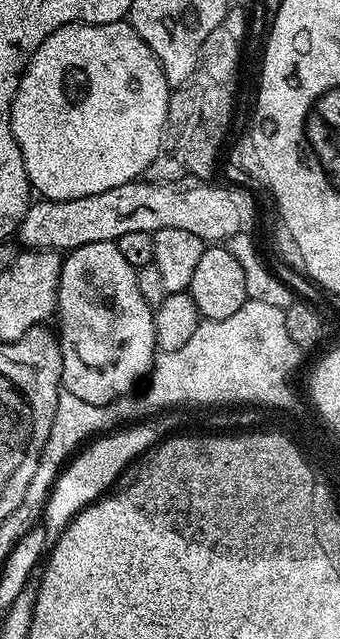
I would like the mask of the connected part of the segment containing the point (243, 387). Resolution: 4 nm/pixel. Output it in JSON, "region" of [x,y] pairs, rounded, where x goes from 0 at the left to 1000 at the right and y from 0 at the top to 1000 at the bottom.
{"region":[[[729,469],[691,491],[671,495],[671,501],[624,501],[621,504],[603,501],[585,502],[576,520],[553,531],[553,538],[541,538],[541,545],[518,545],[518,551],[456,552],[453,570],[441,574],[435,596],[426,599],[426,604],[432,604],[429,618],[418,623],[421,632],[441,642],[465,642],[459,645],[488,645],[512,638],[500,635],[547,635],[556,629],[571,635],[618,635],[615,638],[638,637],[644,632],[759,632],[753,629],[774,629],[782,635],[826,638],[835,626],[847,624],[841,585],[853,585],[865,579],[879,577],[885,567],[876,565],[894,560],[891,549],[879,548],[871,538],[859,538],[859,526],[847,526],[847,513],[835,509],[838,493],[838,484]]]}

